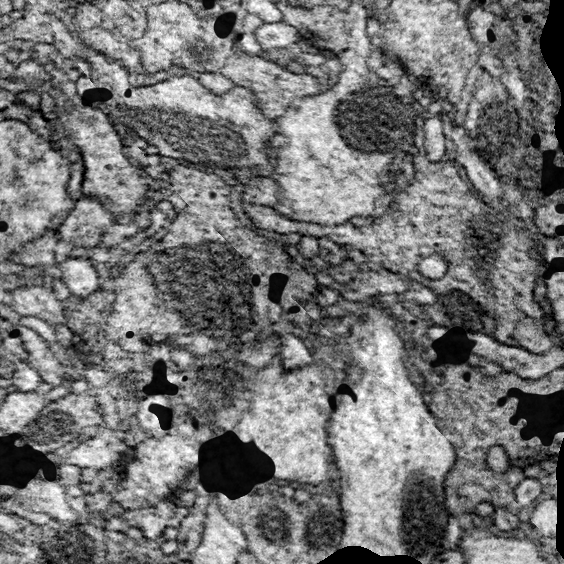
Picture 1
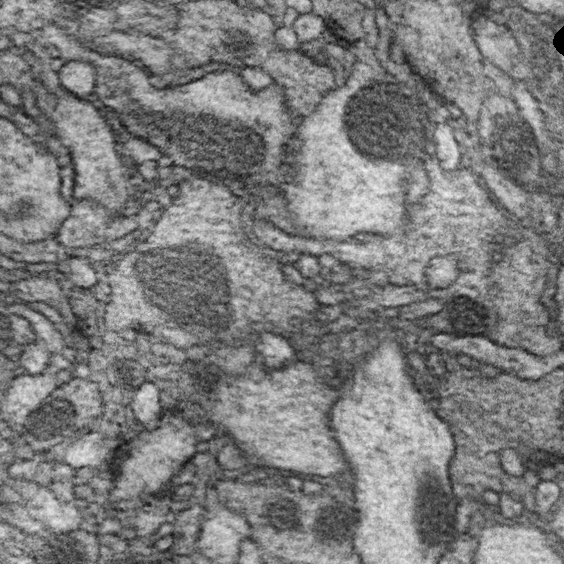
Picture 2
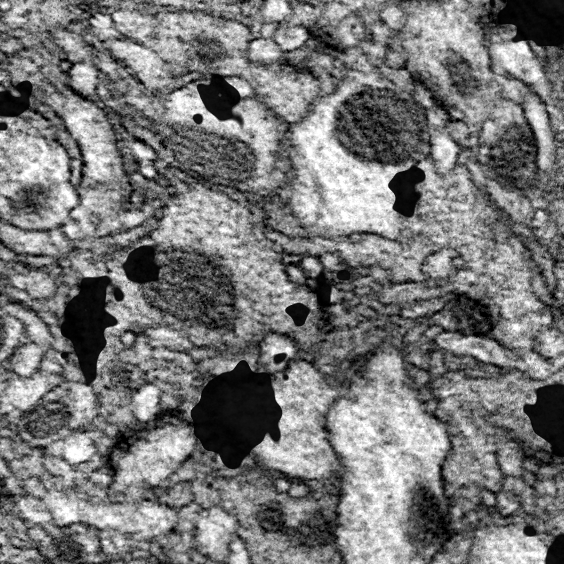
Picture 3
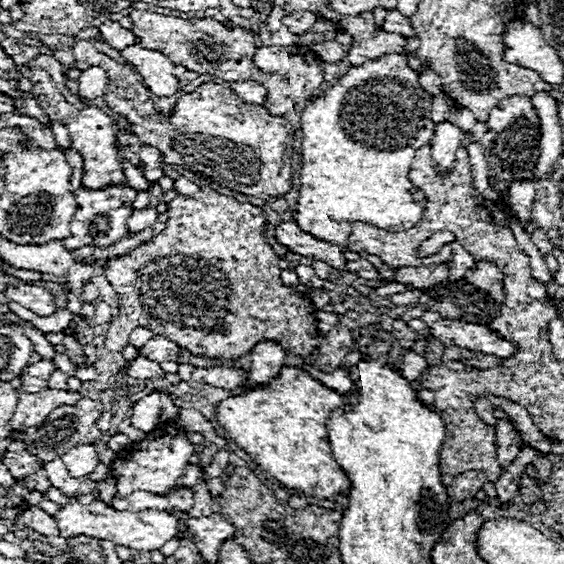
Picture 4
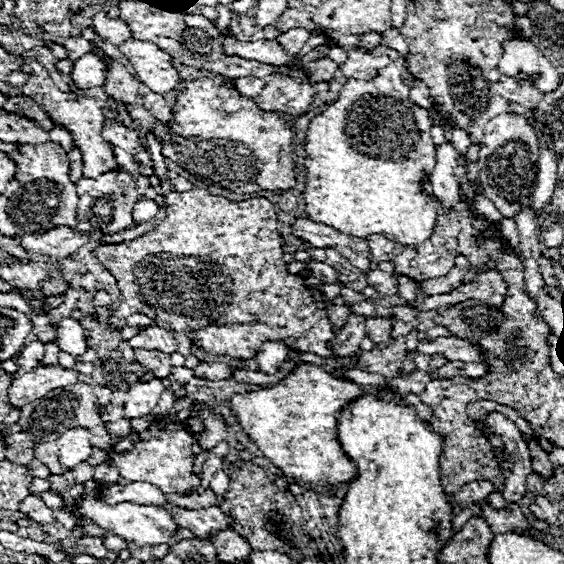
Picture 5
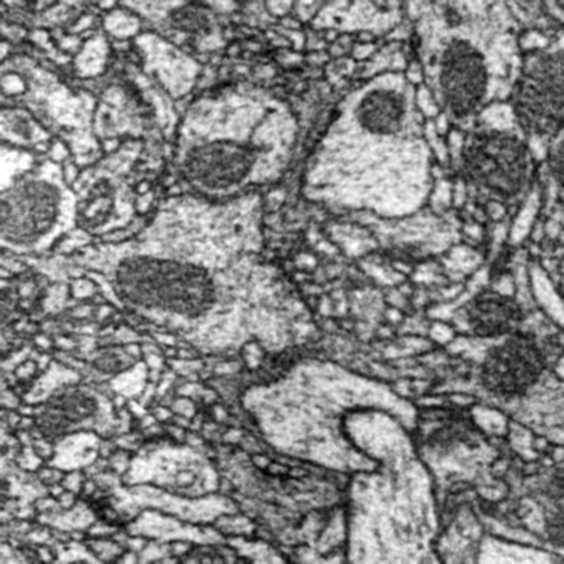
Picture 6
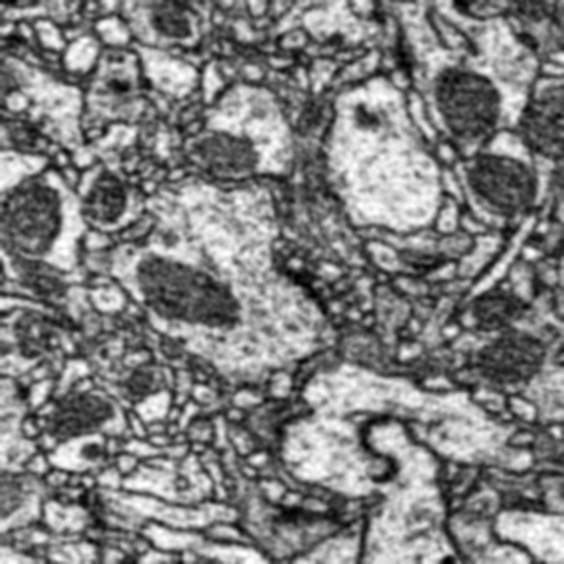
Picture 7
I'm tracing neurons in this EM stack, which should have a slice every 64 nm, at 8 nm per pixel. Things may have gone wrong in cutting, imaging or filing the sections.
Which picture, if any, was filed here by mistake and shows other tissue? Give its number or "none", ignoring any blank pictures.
none

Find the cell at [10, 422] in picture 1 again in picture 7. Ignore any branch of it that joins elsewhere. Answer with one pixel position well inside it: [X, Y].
[76, 370]

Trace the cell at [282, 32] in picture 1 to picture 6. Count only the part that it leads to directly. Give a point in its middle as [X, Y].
[316, 39]

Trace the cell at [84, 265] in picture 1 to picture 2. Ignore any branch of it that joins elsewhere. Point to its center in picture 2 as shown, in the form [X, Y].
[82, 274]

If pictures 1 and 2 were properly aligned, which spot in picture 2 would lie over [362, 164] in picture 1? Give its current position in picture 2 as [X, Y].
[372, 172]

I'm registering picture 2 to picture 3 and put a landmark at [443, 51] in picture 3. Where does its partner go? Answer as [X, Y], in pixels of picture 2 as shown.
[439, 45]

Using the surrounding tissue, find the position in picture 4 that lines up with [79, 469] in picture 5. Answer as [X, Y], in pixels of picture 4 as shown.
[83, 481]

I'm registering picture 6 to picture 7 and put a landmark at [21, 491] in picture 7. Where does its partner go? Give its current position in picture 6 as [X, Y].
[17, 491]

